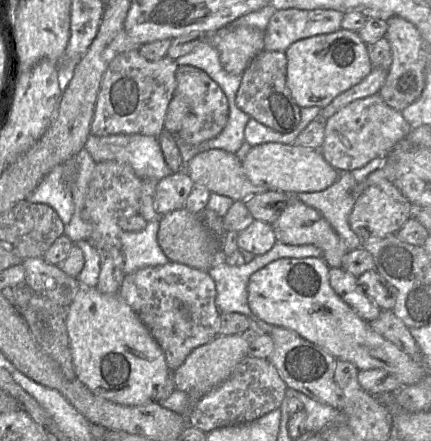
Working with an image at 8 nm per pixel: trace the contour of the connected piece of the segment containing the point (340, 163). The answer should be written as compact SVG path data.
M379 94L371 95L351 102L326 120L320 152L338 172L351 172L376 158L387 158L399 149L411 130L402 112L389 107Z

